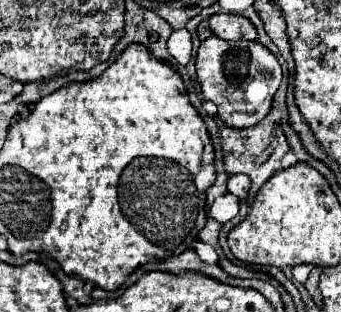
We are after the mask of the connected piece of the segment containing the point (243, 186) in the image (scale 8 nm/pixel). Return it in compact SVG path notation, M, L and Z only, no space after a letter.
M235 174L235 176L229 178L227 188L229 188L231 194L235 194L237 198L243 200L243 198L247 198L247 192L249 192L249 188L251 188L251 180L249 180L245 174Z

